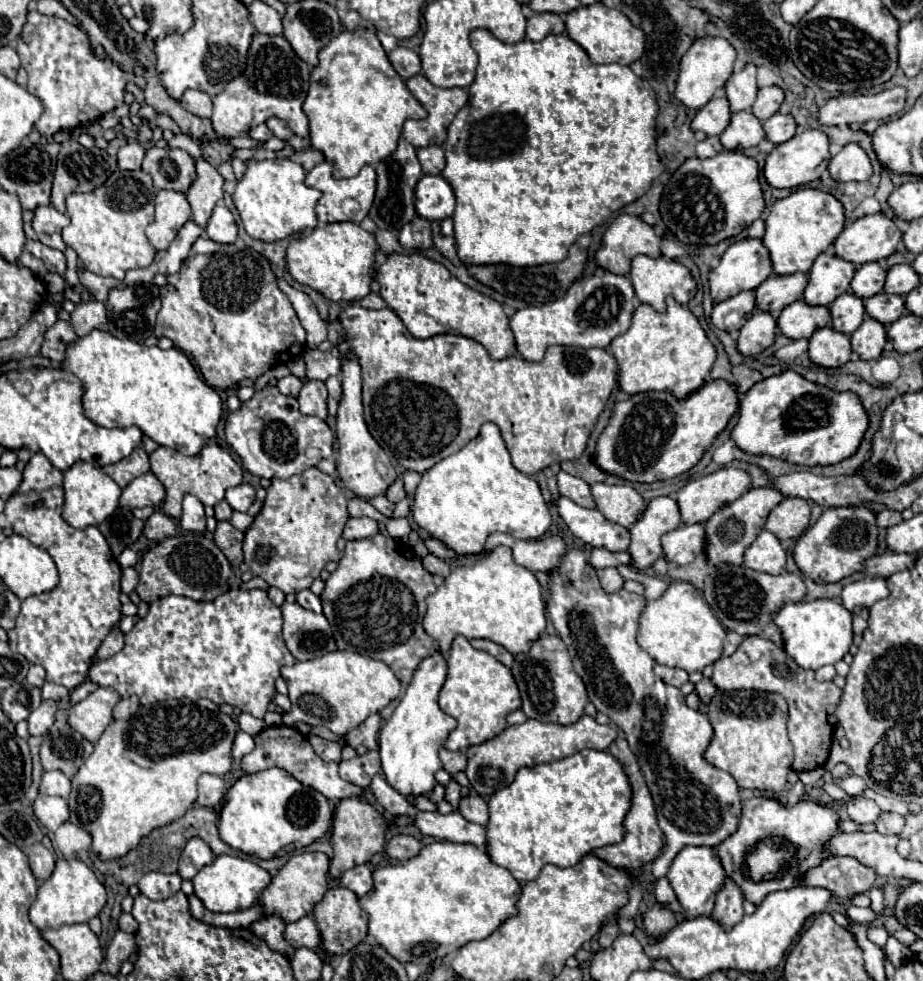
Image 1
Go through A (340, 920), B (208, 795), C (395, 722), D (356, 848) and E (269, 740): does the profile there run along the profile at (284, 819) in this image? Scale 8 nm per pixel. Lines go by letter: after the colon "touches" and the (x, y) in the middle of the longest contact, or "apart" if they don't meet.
A: apart
B: touches (223, 797)
C: apart
D: touches (331, 818)
E: touches (297, 780)

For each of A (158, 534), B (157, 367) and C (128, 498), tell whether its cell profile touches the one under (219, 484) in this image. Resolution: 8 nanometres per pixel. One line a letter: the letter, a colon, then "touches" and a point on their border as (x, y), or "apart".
A: touches (168, 515)
B: touches (185, 453)
C: touches (162, 485)

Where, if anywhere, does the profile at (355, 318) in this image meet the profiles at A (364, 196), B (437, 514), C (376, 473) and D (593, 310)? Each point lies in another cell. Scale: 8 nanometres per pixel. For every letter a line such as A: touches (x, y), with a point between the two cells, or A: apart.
A: apart
B: touches (473, 439)
C: touches (363, 413)
D: touches (559, 344)

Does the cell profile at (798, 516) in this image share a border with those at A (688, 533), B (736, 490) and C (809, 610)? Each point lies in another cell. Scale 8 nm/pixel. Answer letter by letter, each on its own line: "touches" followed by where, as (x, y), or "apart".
A: apart
B: apart
C: apart

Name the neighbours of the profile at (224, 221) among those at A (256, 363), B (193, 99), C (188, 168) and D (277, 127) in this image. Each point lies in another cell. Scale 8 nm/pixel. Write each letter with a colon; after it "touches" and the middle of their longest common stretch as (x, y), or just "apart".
A: touches (219, 241)
B: apart
C: apart
D: apart

